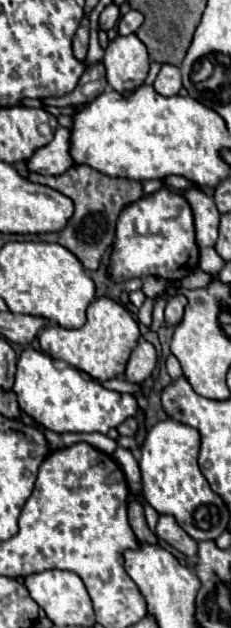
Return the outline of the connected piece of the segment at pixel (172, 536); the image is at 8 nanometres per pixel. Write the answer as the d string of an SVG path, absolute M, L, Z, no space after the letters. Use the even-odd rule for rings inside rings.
M164 514L160 516L158 520L158 526L156 526L156 534L160 540L164 540L166 544L170 544L172 548L176 548L178 552L186 554L186 556L196 556L196 550L198 550L198 542L194 538L190 538L180 526L178 522L170 516L170 514Z

